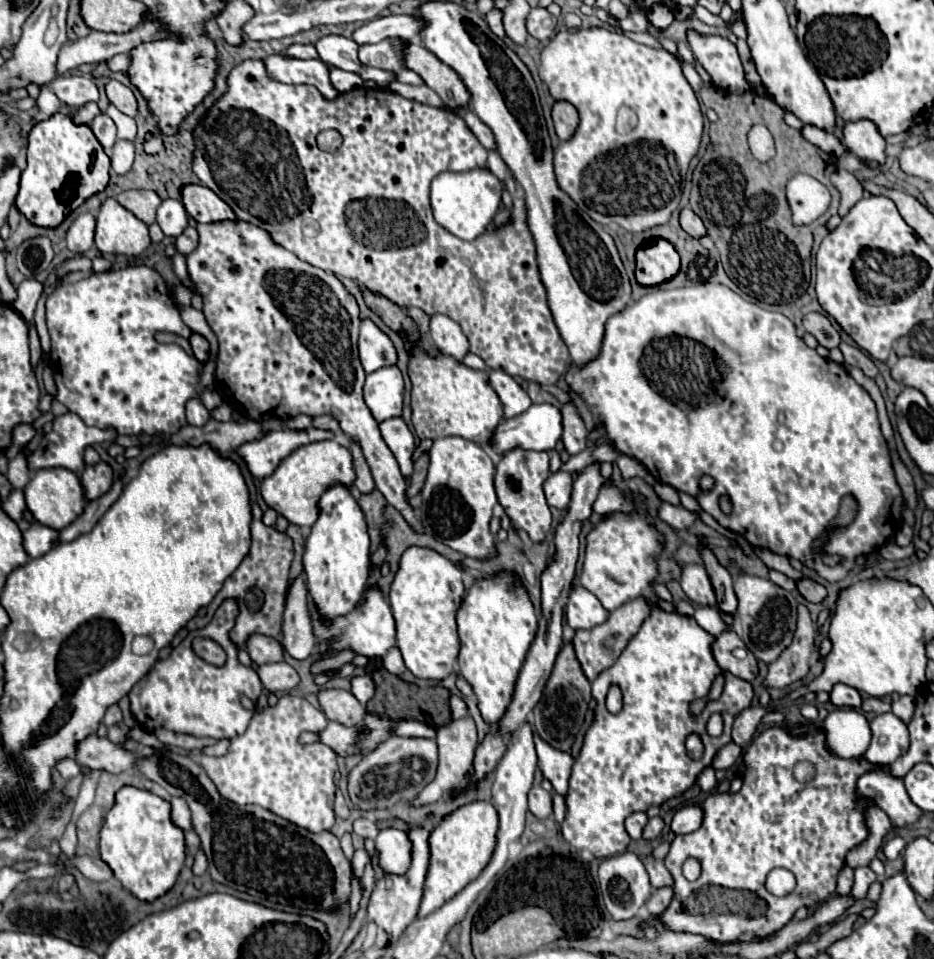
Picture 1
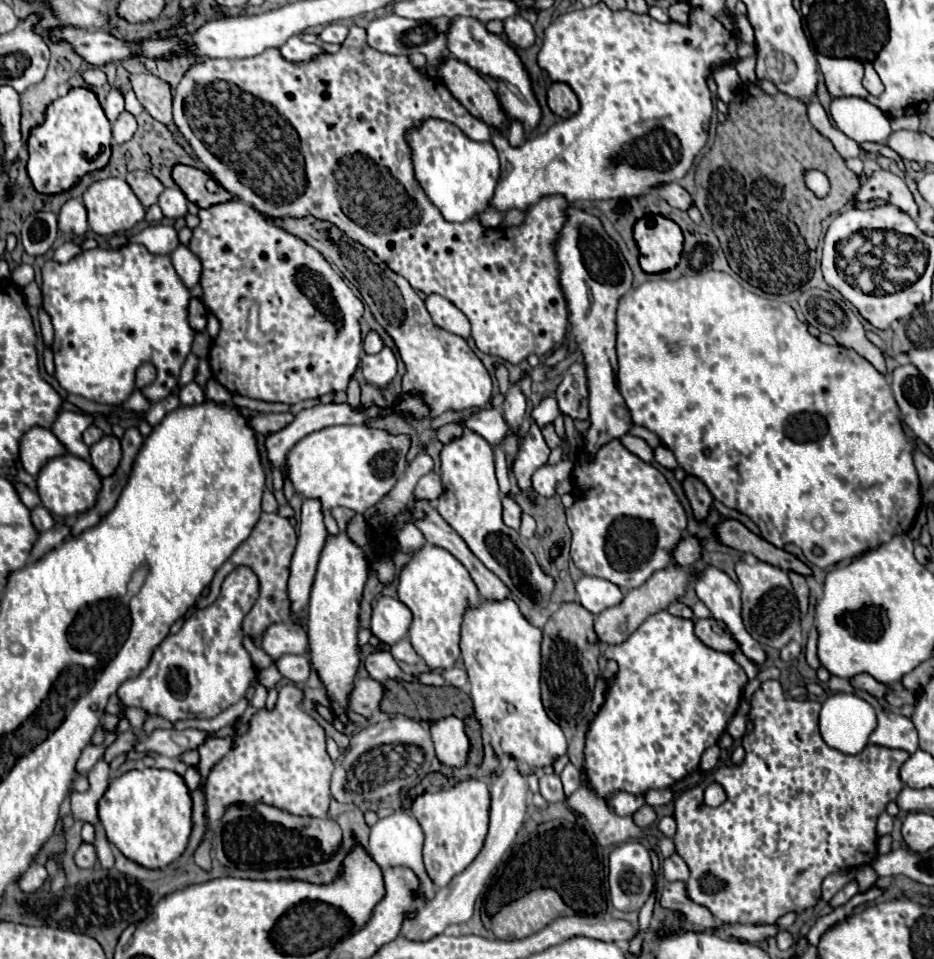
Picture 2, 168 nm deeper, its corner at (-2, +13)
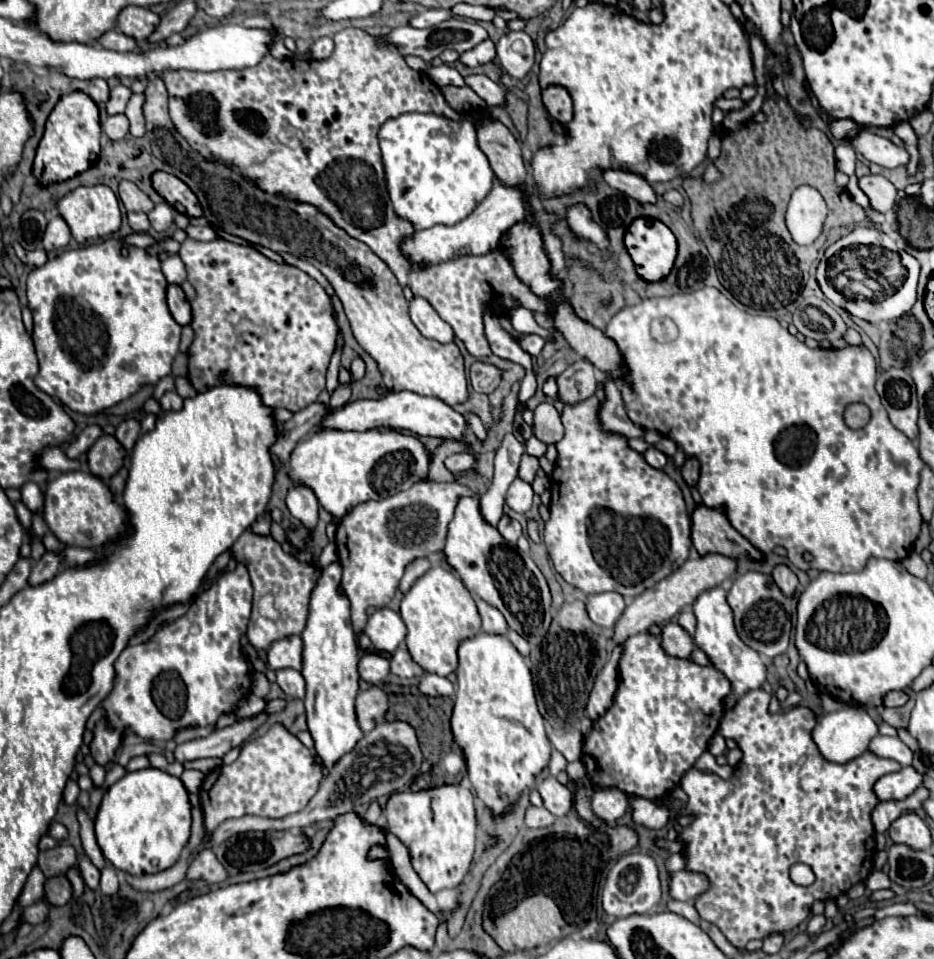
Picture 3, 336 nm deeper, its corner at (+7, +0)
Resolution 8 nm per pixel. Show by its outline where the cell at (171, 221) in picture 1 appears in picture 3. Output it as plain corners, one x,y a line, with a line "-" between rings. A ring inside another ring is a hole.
167,202
157,204
157,206
149,212
149,220
151,220
153,230
165,232
165,230
171,226
171,222
173,222
173,208
171,208

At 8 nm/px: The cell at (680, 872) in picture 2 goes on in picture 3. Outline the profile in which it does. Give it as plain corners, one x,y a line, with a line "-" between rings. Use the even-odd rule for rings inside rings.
687,870
671,874
669,894
675,900
691,902
705,890
707,890
707,878
703,874
695,874
695,872
687,872

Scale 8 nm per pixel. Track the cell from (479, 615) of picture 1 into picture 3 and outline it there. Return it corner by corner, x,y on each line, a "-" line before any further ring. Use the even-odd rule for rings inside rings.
477,634
459,644
459,668
457,668
457,696
453,706
451,728
457,744
463,748
467,758
469,778
477,790
477,796
493,808
495,814
503,814
511,808
517,796
533,786
537,774
551,760
551,742
545,734
543,718
535,704
531,670
517,648
501,634

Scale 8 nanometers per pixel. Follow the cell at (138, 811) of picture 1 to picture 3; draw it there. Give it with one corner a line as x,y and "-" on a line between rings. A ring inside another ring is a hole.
157,768
137,770
117,780
105,792
95,818
95,836
103,856
133,876
171,868
189,840
189,828
191,804
185,786

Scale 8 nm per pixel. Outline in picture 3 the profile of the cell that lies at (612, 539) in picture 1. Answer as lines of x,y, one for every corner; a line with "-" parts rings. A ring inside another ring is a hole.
601,384
597,392
575,406
565,406
561,422
565,436
557,442
557,462
551,474
551,516
545,524
545,544
555,570
565,582
585,594
617,592
625,598
639,596
655,582
677,570
691,552
691,520
679,486
661,470
651,468
645,458
627,446
627,438
607,434
597,420
599,402
603,400

